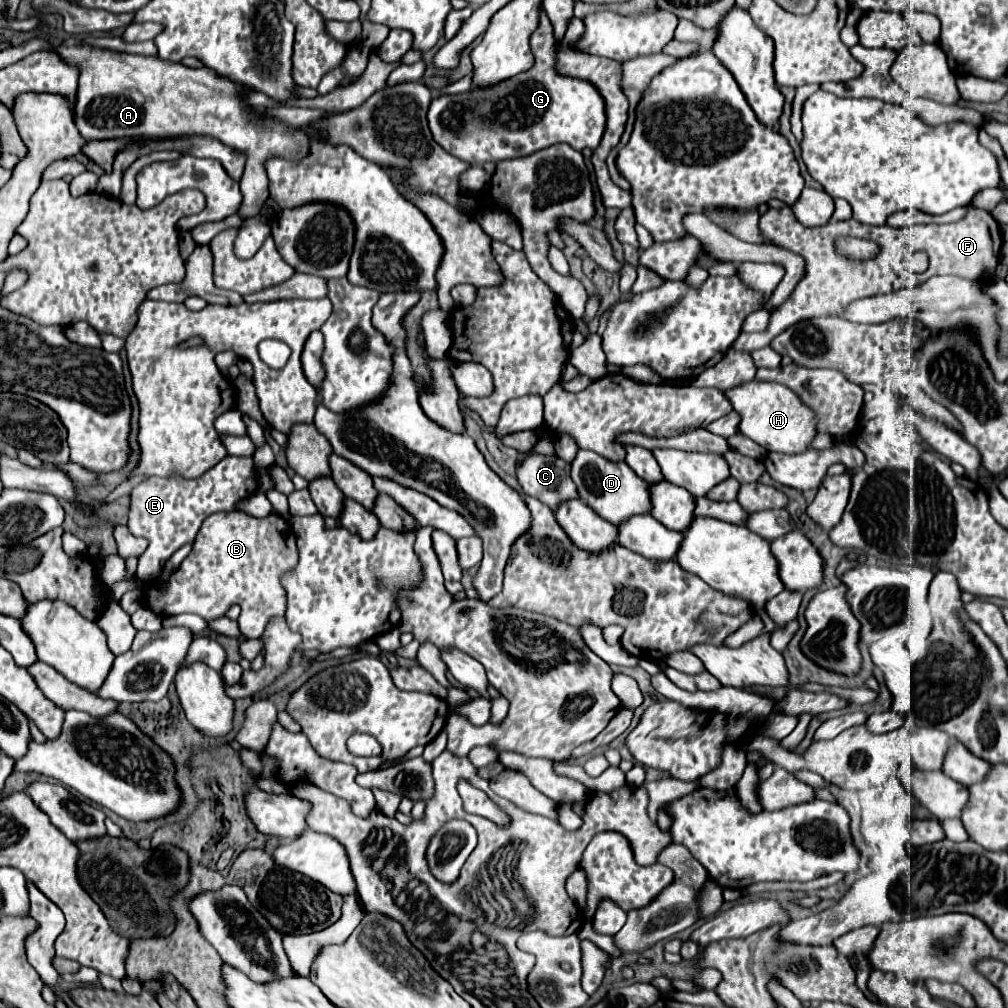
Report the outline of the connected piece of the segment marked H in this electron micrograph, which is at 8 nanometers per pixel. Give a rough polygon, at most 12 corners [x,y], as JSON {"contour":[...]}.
{"contour":[[783,384],[723,392],[739,432],[769,452],[799,454],[815,414]]}

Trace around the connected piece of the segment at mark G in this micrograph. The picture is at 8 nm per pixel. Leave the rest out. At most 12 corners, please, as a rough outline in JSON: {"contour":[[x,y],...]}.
{"contour":[[545,12],[535,66],[433,98],[441,148],[475,166],[559,142],[597,148],[605,102],[555,72]]}

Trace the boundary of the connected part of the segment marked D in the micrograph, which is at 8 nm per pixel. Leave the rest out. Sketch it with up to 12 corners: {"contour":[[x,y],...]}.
{"contour":[[579,450],[579,498],[615,526],[651,512],[647,482],[625,462]]}

